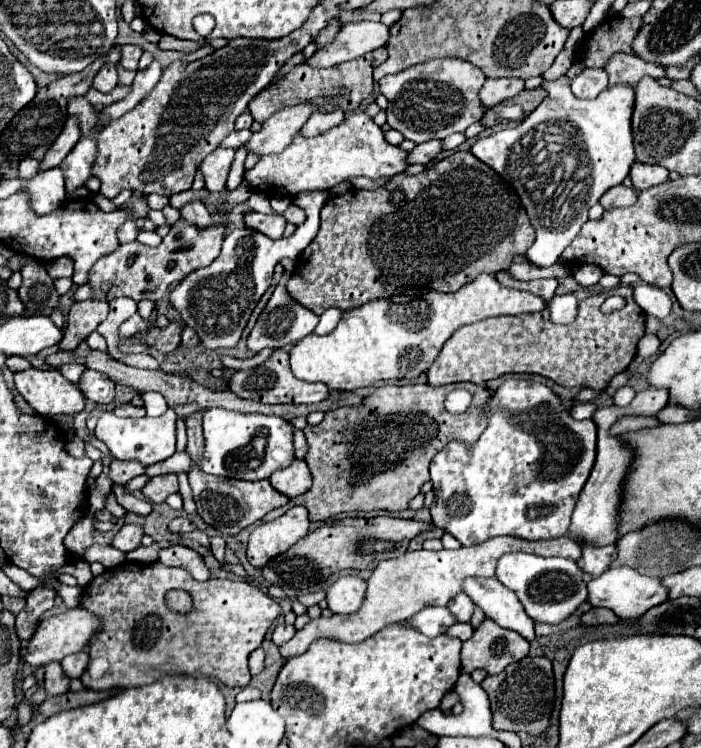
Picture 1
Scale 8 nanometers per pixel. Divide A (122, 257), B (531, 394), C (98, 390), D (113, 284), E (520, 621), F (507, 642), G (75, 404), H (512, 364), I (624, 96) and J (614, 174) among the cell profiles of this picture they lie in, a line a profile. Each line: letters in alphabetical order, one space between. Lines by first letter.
A D
B
C
E
F
G
H
I J

